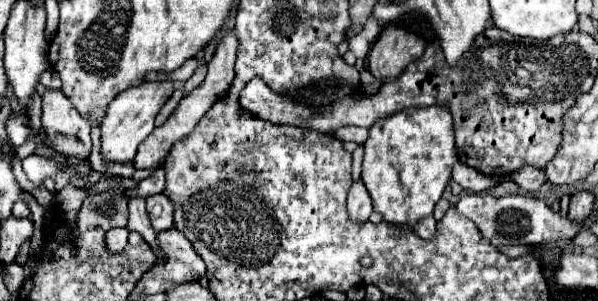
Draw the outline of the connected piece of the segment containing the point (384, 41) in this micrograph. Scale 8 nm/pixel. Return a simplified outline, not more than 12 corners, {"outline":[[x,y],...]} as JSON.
{"outline":[[387,25],[369,51],[375,79],[399,77],[425,41]]}

